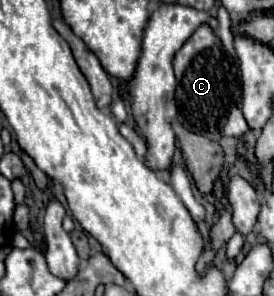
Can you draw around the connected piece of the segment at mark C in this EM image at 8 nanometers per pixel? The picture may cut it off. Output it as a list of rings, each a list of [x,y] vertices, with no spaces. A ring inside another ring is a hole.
[[[201,25],[175,53],[173,69],[177,77],[175,101],[177,101],[177,121],[191,129],[193,133],[211,137],[227,123],[227,117],[235,105],[241,101],[241,77],[231,55],[225,51],[219,37],[209,25]]]

